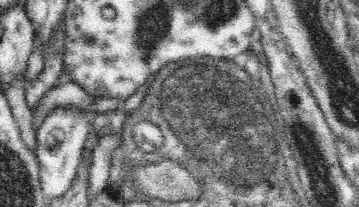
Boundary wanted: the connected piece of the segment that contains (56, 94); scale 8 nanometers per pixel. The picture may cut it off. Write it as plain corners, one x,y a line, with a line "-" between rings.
61,81
58,86
48,90
39,100
39,105
32,112
35,130
51,110
56,107
77,107
92,112
105,113
108,110
121,108
118,97
96,97
89,95
75,81

